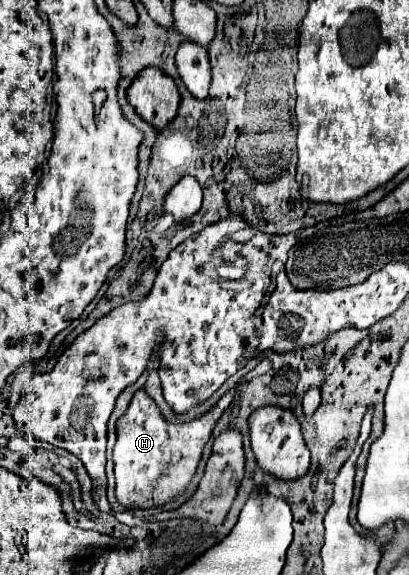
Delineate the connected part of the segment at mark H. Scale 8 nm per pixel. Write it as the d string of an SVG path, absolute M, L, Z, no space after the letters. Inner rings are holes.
M236 388L228 390L218 404L204 416L190 422L168 422L156 402L142 390L138 390L126 410L116 422L118 440L114 446L114 472L116 472L116 498L126 508L154 508L176 498L192 480L198 462L202 458L204 444L212 436L212 430L230 406Z

